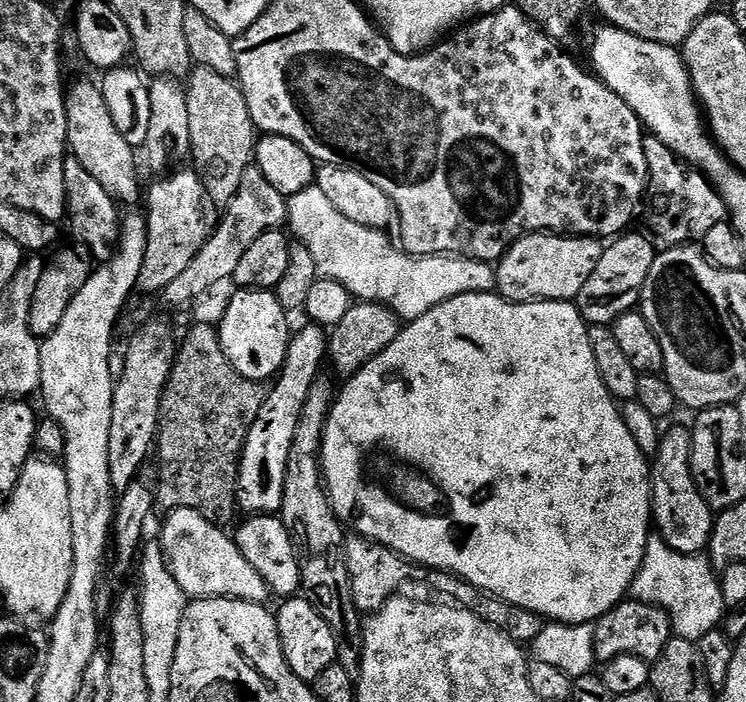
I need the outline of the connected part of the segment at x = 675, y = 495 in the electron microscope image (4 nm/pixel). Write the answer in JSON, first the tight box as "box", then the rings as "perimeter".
{"box":[650,427,714,555],"perimeter":[[[687,427],[672,428],[661,435],[660,445],[650,460],[652,477],[652,519],[654,528],[674,551],[683,555],[703,553],[712,537],[714,510],[702,498],[692,477],[690,454],[692,434]]]}

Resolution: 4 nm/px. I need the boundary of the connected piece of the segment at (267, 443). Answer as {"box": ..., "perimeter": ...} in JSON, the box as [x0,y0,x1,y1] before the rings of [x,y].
{"box":[236,322,328,514],"perimeter":[[[315,322],[291,333],[284,365],[274,383],[267,389],[262,406],[250,426],[244,448],[240,451],[240,469],[236,475],[236,503],[244,514],[279,513],[282,506],[283,487],[286,483],[287,462],[291,443],[298,427],[299,415],[312,381],[321,371],[320,362],[326,358],[328,336]]]}

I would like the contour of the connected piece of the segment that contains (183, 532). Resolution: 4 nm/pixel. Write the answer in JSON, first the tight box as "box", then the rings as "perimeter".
{"box":[158,508,270,604],"perimeter":[[[174,508],[167,513],[164,520],[164,529],[158,535],[160,547],[164,549],[168,569],[178,586],[182,588],[188,598],[231,598],[234,600],[249,600],[252,604],[264,604],[270,596],[269,586],[263,576],[240,553],[235,539],[228,536],[219,524],[212,524],[202,514],[189,508]]]}

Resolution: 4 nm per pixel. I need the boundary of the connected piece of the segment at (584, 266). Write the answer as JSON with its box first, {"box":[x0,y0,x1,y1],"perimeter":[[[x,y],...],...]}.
{"box":[495,232,602,302],"perimeter":[[[534,232],[531,234],[521,235],[519,238],[513,239],[512,244],[508,248],[508,253],[501,258],[500,261],[495,261],[495,291],[499,295],[503,296],[506,300],[515,300],[517,302],[523,302],[526,300],[566,300],[569,302],[575,301],[576,295],[579,294],[581,286],[584,284],[585,278],[588,277],[589,273],[593,270],[596,265],[596,261],[600,259],[600,254],[602,251],[602,244],[596,241],[596,238],[592,236],[570,236],[567,234],[549,234],[546,232]]]}

